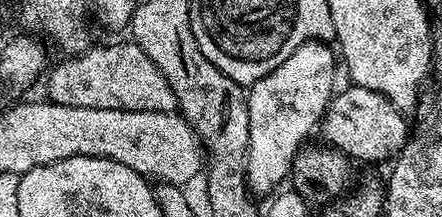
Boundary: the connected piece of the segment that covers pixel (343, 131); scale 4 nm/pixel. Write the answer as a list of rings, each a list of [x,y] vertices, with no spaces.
[[[348,86],[345,92],[337,91],[333,95],[324,119],[318,125],[319,135],[324,135],[323,143],[353,161],[384,160],[388,152],[399,153],[404,139],[408,136],[408,124],[404,121],[405,113],[395,108],[382,94],[374,90],[366,90]]]

